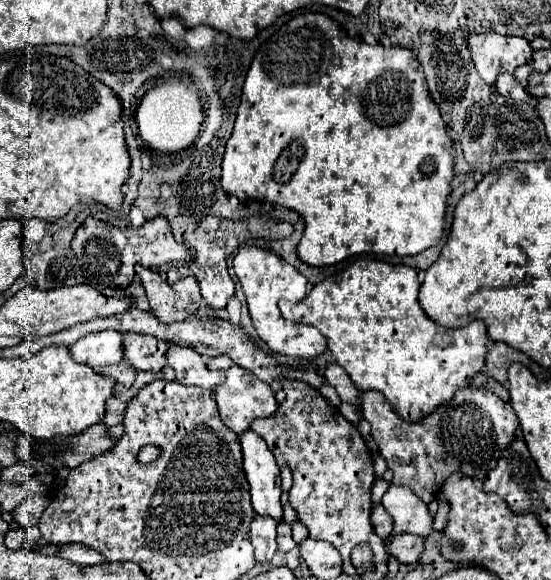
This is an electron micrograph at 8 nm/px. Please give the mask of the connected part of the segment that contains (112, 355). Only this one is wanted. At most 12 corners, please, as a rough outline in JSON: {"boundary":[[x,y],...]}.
{"boundary":[[122,333],[82,337],[70,355],[92,369],[122,361]]}

